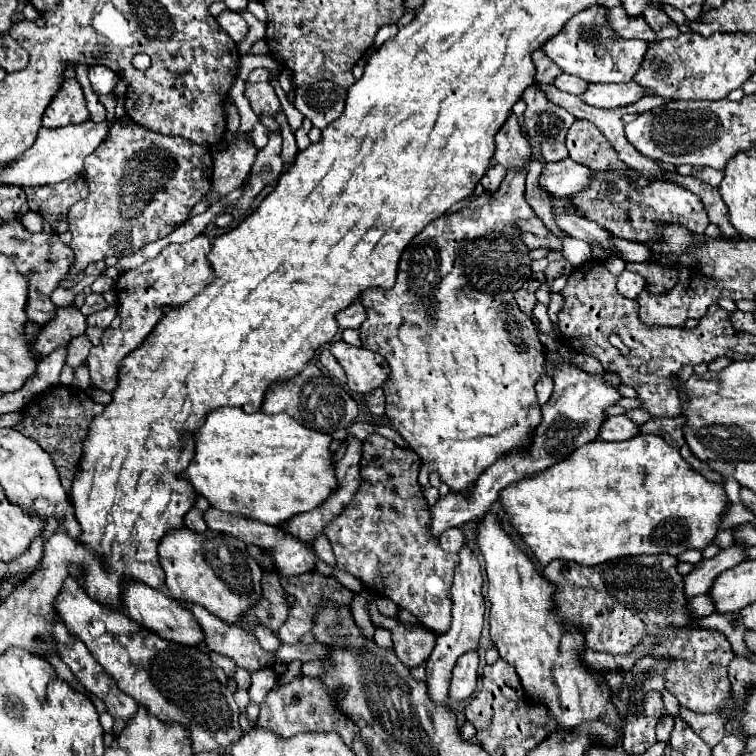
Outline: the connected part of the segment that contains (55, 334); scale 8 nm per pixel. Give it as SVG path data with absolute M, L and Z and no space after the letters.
M75 306L69 308L57 308L57 314L53 316L53 322L49 322L41 334L35 338L33 348L41 356L49 356L55 348L67 344L71 338L81 336L87 328L85 316Z

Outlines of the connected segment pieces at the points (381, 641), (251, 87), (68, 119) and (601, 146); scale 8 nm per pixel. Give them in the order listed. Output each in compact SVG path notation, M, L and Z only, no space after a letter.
M375 626L375 636L373 636L373 640L375 640L377 646L383 646L383 648L391 648L391 644L393 644L391 632L385 630L385 628L381 628L381 626Z
M247 82L245 84L245 96L249 98L255 114L271 114L273 116L281 108L279 98L277 98L277 94L269 82L259 82L259 84Z
M65 80L59 94L47 106L43 114L45 128L61 128L69 124L81 124L89 120L89 110L85 106L83 90L77 80Z
M575 120L565 136L565 144L569 148L569 156L589 166L591 170L613 170L619 174L635 176L619 158L613 146L607 142L603 132L587 120Z

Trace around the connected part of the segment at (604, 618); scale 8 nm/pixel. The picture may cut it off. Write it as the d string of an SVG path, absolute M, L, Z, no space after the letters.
M669 554L619 558L589 568L575 562L553 560L543 568L543 576L557 588L557 616L567 626L575 624L585 630L587 648L609 654L629 654L645 636L661 636L651 656L669 658L665 688L691 712L719 712L731 698L727 668L735 654L725 634L709 628L689 628L693 618L687 610L689 600L677 564L679 560Z

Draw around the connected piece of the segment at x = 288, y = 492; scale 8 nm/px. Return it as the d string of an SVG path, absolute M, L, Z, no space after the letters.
M219 408L211 412L205 426L195 432L195 460L185 470L185 478L191 480L195 490L217 510L281 526L295 514L315 510L337 490L331 442L333 438L329 434L305 428L287 414L269 416L263 412L247 414L239 408Z

